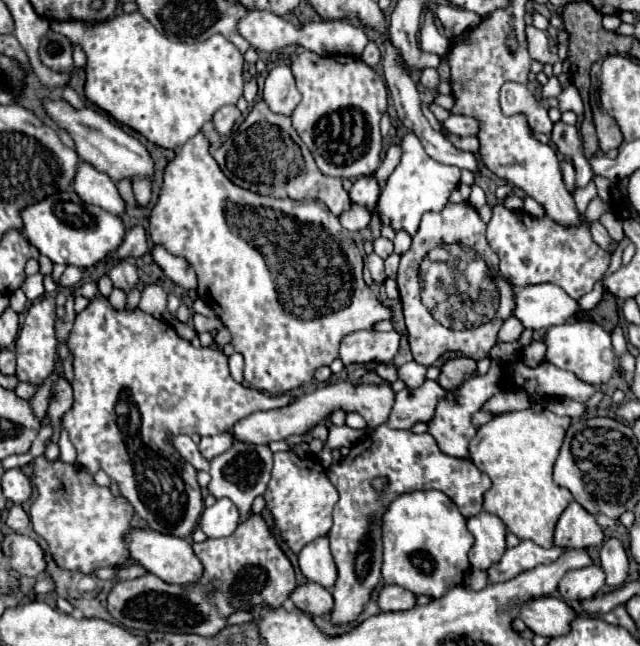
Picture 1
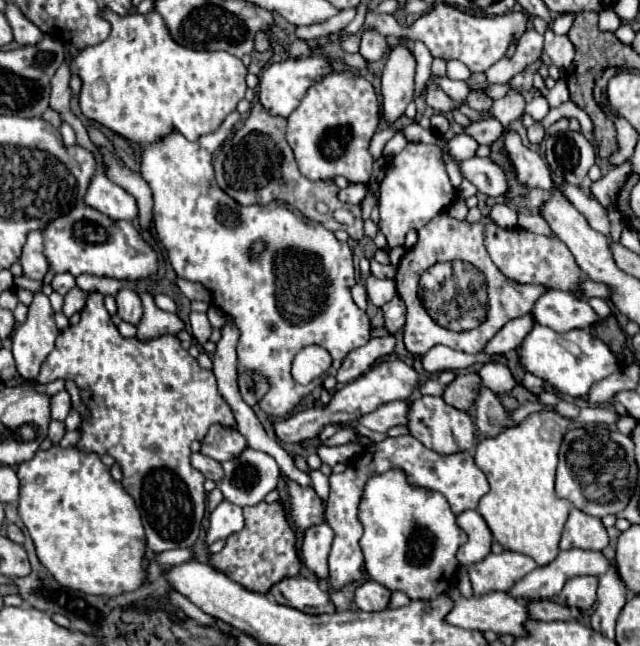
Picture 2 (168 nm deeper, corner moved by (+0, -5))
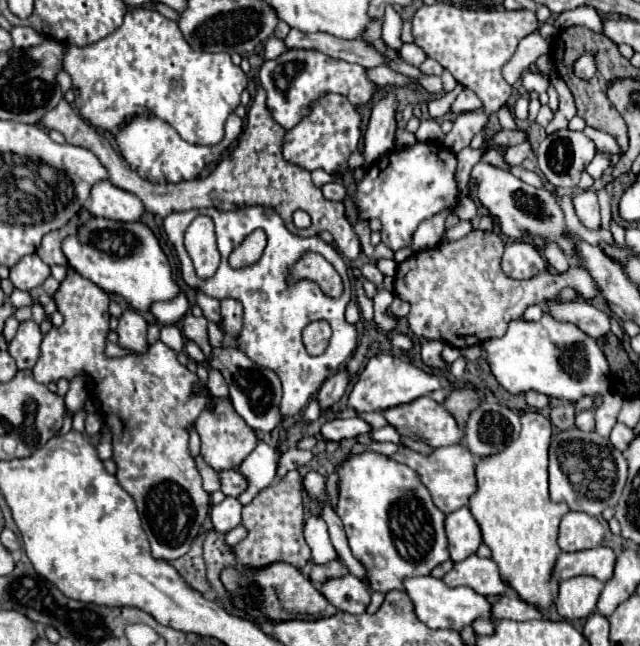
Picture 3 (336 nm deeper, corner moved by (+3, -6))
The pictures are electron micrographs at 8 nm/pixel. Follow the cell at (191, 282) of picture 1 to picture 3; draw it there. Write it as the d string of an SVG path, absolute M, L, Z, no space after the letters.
M196 290L196 304L202 308L202 312L208 320L220 324L220 302L218 300L212 300L202 290Z

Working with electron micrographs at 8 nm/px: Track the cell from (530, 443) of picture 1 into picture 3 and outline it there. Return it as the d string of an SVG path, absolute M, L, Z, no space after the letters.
M540 412L522 414L522 432L502 452L478 458L478 492L470 498L470 512L482 530L484 544L492 550L504 580L524 602L548 608L556 598L556 584L550 580L552 566L562 552L556 544L558 524L570 510L566 504L554 504L548 494L548 446L552 424Z

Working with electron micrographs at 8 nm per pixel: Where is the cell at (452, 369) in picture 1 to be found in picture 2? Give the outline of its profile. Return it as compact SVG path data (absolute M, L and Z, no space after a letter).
M477 373L459 375L451 385L445 387L443 399L447 405L459 411L471 411L471 405L475 403L479 389L481 389L481 379Z

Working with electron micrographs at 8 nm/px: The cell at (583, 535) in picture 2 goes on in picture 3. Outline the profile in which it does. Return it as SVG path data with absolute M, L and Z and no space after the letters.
M568 512L560 522L558 546L564 552L596 548L602 544L602 540L604 540L602 524L584 512Z

